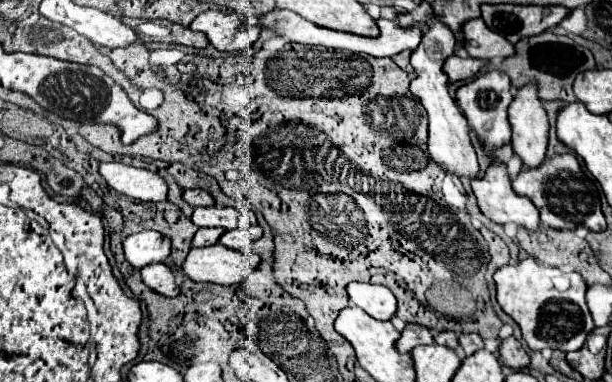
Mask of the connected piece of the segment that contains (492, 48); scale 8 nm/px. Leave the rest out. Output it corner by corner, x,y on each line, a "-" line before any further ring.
481,18
465,24
463,32
465,32
465,50
473,58
493,60
493,58
509,58
515,54
515,46
501,34
489,30

